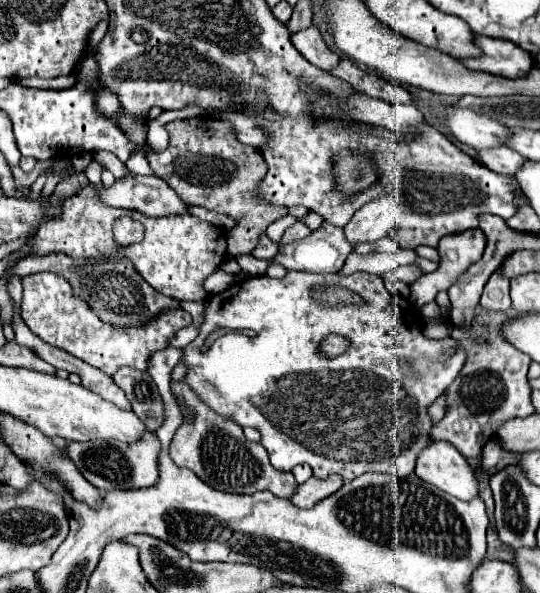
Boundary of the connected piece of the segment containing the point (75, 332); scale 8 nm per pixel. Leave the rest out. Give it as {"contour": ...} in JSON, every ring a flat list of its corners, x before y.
{"contour":[[36,273,22,279,24,299,22,299,22,319,34,335,52,347,64,349,70,355,86,361,88,365,112,375,116,369,128,365,134,369,148,369,148,359,154,351,164,349,172,333,192,323,190,313,184,309,166,309,160,317,144,327,116,327,100,321,100,317,74,295,72,285,54,273]]}

